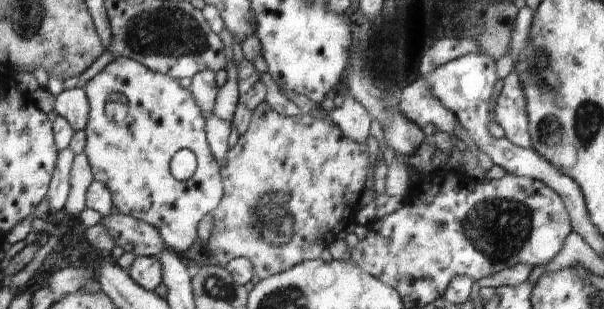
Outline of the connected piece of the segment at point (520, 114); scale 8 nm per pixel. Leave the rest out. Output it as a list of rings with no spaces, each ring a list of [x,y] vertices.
[[[515,68],[502,79],[502,82],[504,86],[496,98],[495,121],[502,126],[504,137],[514,146],[529,149],[532,143],[529,135],[526,97]]]

